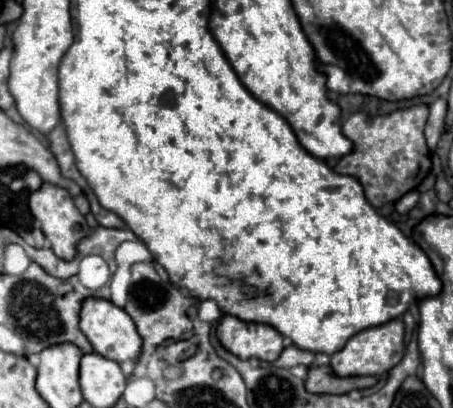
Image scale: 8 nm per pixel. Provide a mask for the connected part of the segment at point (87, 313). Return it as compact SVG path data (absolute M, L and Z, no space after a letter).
M95 296L85 298L81 302L79 318L81 318L79 320L81 332L87 336L93 350L99 352L101 356L121 364L125 360L135 360L141 354L141 336L137 334L133 318L129 318L129 314L123 308L115 306L113 302L105 300L105 298L95 298Z

